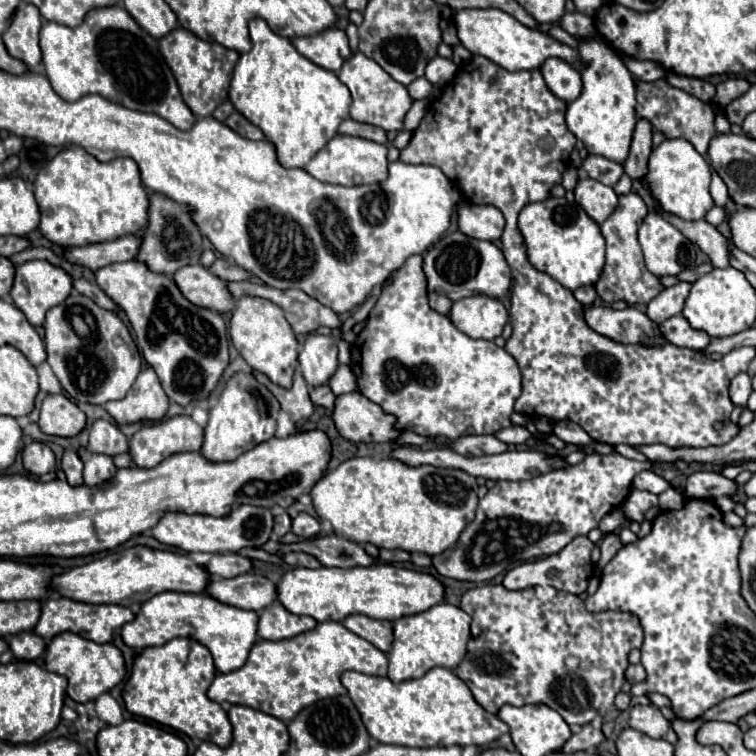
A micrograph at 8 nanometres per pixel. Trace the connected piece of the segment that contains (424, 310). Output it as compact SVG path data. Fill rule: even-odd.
M415 254L415 256L407 258L407 262L399 270L395 270L391 274L393 282L387 288L383 288L381 298L373 306L373 310L371 310L371 314L367 318L365 328L359 332L359 336L351 344L351 358L353 358L351 370L357 376L359 392L365 394L365 398L375 402L377 406L381 406L381 410L385 410L385 414L393 414L397 418L397 430L411 430L411 432L415 432L419 436L425 436L425 438L433 440L437 446L451 446L457 438L461 438L465 434L495 434L495 432L499 432L503 428L513 426L511 424L513 406L515 406L515 400L521 396L521 372L519 372L519 366L517 366L515 358L511 354L507 354L503 348L499 348L495 342L473 340L473 338L465 336L463 332L459 332L451 324L449 316L441 316L441 314L437 314L435 310L429 308L429 304L427 304L427 290L425 290L425 274L421 270L421 262L423 262L423 258L419 254Z

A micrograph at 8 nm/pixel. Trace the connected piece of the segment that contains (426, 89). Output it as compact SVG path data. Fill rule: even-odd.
M417 78L415 82L411 82L411 84L407 86L407 90L409 90L409 96L411 96L413 100L423 100L423 98L429 98L429 96L431 96L433 86L431 86L429 82L425 82L425 78Z

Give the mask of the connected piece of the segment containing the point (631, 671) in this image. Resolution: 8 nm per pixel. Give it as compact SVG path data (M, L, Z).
M641 664L629 666L627 672L625 672L625 676L627 676L627 680L629 680L631 684L635 684L635 682L643 682L643 680L645 680L645 668L643 668Z

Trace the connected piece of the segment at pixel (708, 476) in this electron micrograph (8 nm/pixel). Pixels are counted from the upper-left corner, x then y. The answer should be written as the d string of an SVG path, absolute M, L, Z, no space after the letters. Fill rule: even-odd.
M701 470L701 472L693 472L687 478L685 490L687 490L689 498L711 498L711 500L717 500L721 496L733 498L735 492L737 492L737 484L733 480L729 480L729 478L725 478L723 474Z

